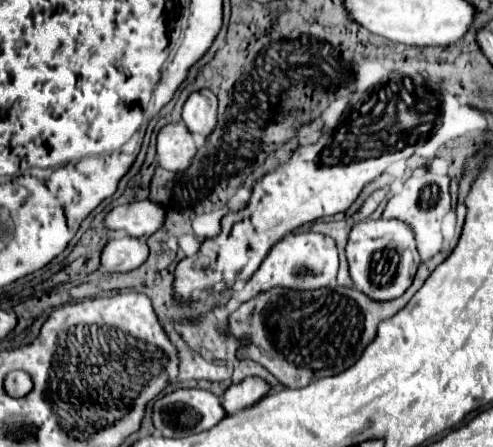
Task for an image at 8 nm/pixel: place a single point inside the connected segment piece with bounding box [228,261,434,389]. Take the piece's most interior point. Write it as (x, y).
(285, 327)

